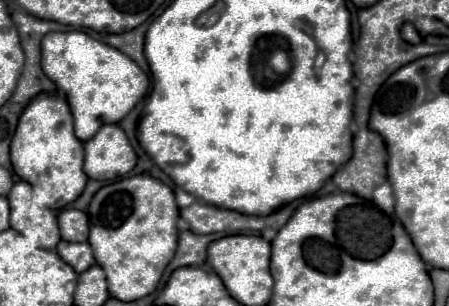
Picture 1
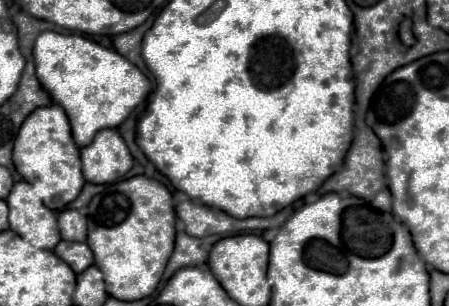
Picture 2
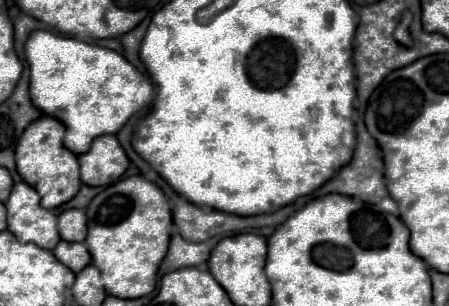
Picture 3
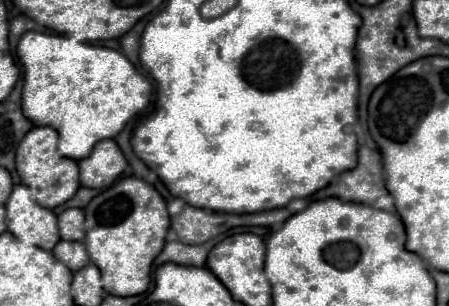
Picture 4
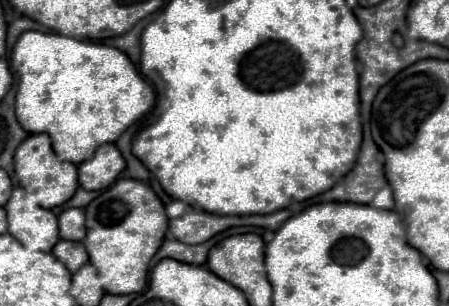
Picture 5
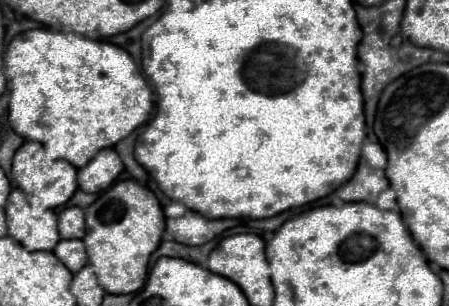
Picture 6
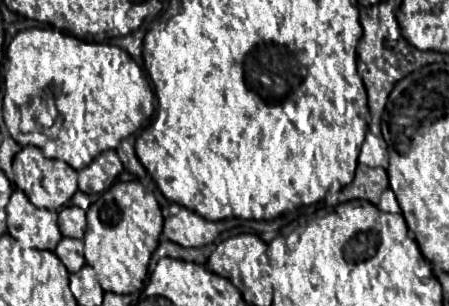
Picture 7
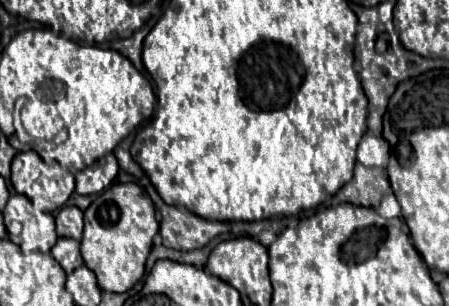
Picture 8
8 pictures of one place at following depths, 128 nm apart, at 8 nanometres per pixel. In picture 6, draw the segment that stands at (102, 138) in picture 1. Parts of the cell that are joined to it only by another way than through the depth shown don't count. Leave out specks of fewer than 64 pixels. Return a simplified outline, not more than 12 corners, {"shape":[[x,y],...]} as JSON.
{"shape":[[102,148],[78,168],[78,188],[109,188],[124,164],[114,148]]}

